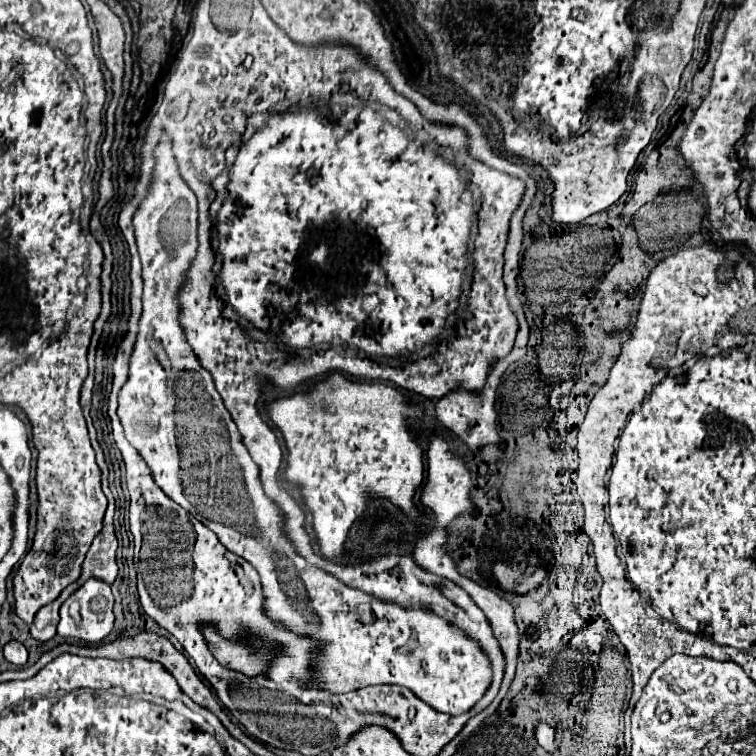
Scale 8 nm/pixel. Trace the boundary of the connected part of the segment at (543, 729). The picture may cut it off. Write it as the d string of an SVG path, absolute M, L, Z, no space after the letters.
M543 721L535 725L535 739L537 739L537 743L539 743L545 751L555 751L553 737L555 737L555 731L553 731L551 725L547 725L547 723L543 723Z

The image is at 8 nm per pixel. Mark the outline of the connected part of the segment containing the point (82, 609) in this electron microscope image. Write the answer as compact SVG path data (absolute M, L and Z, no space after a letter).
M87 579L63 605L61 605L61 621L57 625L57 633L61 637L73 637L85 643L97 643L105 639L113 629L113 593L111 585L101 579Z

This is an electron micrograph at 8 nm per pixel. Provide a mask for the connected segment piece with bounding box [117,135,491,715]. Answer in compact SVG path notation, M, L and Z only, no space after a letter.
M167 135L161 137L159 147L155 149L155 157L157 165L153 171L149 195L139 205L133 217L137 247L143 265L145 291L143 315L139 321L137 343L131 355L129 379L119 391L117 415L125 427L125 437L153 469L155 483L169 497L173 497L175 503L183 505L183 509L187 509L203 525L207 525L229 551L243 557L259 571L263 585L263 613L273 623L315 641L317 659L311 667L311 677L297 681L299 685L315 687L319 691L353 691L365 685L395 683L411 687L415 695L419 695L437 711L451 715L467 711L481 699L491 683L491 665L473 639L465 637L465 633L461 633L457 627L449 625L445 619L437 617L431 611L407 611L343 585L323 569L309 565L303 557L295 553L295 549L291 549L287 541L281 541L281 511L263 493L259 469L241 443L241 435L229 411L225 409L221 395L215 389L211 373L201 365L199 357L193 355L189 341L185 341L185 329L181 329L181 305L177 297L181 293L181 285L185 283L185 271L191 269L199 247L199 241L195 243L197 197L185 185L175 167L171 139Z

